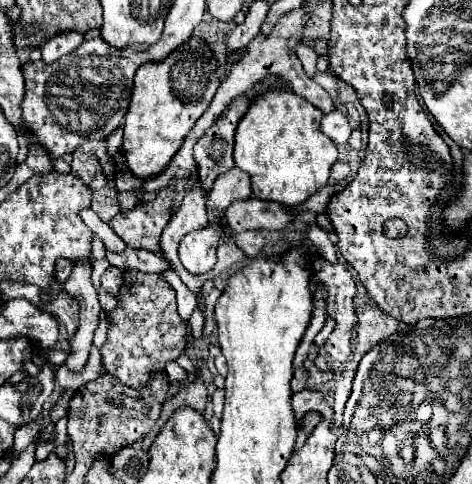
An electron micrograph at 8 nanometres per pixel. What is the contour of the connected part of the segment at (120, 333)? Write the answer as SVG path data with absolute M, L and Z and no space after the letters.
M126 270L124 272L124 284L122 284L120 292L116 294L116 298L118 298L118 306L108 312L108 318L112 320L110 326L108 326L108 340L100 350L102 352L102 366L104 366L104 372L118 378L122 384L132 386L136 390L142 390L156 372L166 370L166 362L176 360L178 356L182 356L186 352L188 328L176 312L176 292L174 292L174 288L166 280L162 280L160 274Z

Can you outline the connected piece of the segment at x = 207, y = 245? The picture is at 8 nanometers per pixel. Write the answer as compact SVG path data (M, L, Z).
M208 224L202 230L194 230L180 240L180 262L192 274L204 274L216 264L216 248L220 240L220 226Z

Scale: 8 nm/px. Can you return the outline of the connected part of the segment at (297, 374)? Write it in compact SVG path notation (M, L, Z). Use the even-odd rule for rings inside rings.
M296 368L296 370L294 370L294 376L292 376L292 382L290 382L292 392L304 390L304 388L306 388L306 378L308 378L306 370L304 370L304 368Z

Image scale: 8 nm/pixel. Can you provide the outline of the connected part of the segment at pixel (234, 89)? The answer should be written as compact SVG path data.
M310 8L290 10L290 12L286 12L286 14L278 20L278 24L274 26L274 30L272 30L270 34L262 34L262 32L260 32L260 34L246 46L246 52L242 54L242 58L236 60L236 62L230 66L230 70L228 70L226 76L222 76L220 90L216 92L216 96L214 96L214 100L212 100L212 106L208 106L208 110L204 112L204 118L200 118L200 120L196 122L196 126L190 130L188 138L184 140L184 146L178 150L176 158L172 160L172 166L168 166L168 170L166 170L160 178L150 178L148 182L144 182L144 186L142 186L144 190L158 190L160 186L166 186L166 184L172 180L172 176L174 176L174 172L176 172L178 168L186 168L186 170L194 172L194 170L196 170L196 164L194 164L192 148L194 148L196 140L204 134L204 130L206 130L208 126L212 126L212 122L224 112L224 108L228 106L228 102L232 102L232 98L236 98L236 96L240 96L242 92L250 90L256 82L260 82L260 80L262 80L264 76L268 76L268 74L276 74L276 76L282 76L284 80L288 80L290 86L292 86L292 90L294 90L298 96L306 98L310 104L314 104L316 108L320 108L324 114L330 114L330 112L336 110L332 98L328 96L328 92L326 92L322 86L318 86L312 78L308 78L308 76L304 74L302 64L300 64L300 60L298 60L298 56L296 56L296 46L300 44L300 40L302 40L302 30L304 30L304 26L306 26L306 22L308 22L310 18L314 18L314 12L312 12Z

